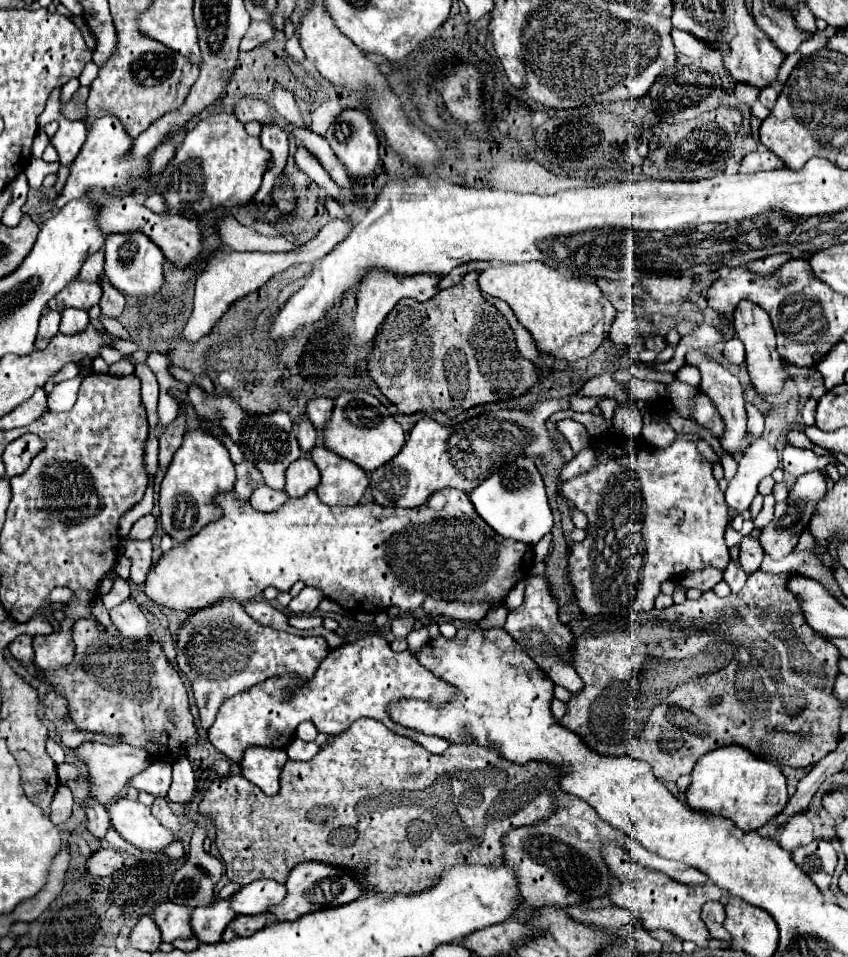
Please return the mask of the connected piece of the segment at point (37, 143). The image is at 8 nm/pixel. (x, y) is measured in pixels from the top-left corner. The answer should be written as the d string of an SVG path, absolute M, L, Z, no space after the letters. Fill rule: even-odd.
M39 130L32 145L32 157L41 158L45 148L50 143L49 137L43 130Z

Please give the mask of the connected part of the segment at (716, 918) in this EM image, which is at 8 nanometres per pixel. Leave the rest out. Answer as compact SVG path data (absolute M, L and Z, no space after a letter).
M708 901L704 905L704 925L708 927L708 931L712 933L712 937L718 937L718 939L730 939L726 929L722 927L722 921L724 921L724 905L720 901Z

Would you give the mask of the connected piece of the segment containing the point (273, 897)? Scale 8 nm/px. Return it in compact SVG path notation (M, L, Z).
M258 879L244 885L232 899L232 909L238 915L258 915L266 913L278 901L284 901L286 887L272 879Z

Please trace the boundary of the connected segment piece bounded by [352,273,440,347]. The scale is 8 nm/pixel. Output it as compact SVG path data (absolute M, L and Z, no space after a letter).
M368 273L364 281L358 287L356 293L356 313L354 313L354 345L364 347L366 343L372 343L378 327L386 319L386 315L396 307L400 299L416 299L416 301L428 301L432 295L436 295L436 283L440 277L436 275L416 275L416 277L396 277L392 273Z

